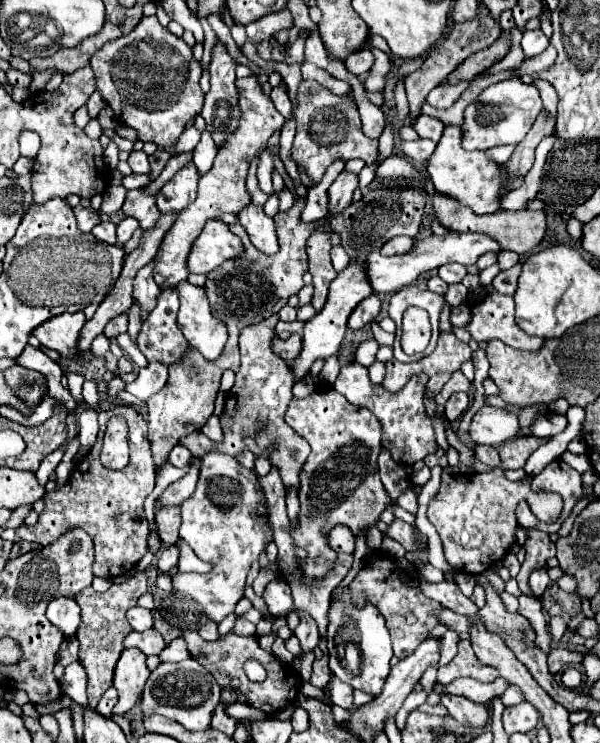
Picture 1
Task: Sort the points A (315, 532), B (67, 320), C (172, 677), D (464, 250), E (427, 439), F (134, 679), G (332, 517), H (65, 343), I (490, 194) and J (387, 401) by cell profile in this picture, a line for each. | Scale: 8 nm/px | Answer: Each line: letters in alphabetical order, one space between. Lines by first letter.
A G
B H
C
D
E J
F
I

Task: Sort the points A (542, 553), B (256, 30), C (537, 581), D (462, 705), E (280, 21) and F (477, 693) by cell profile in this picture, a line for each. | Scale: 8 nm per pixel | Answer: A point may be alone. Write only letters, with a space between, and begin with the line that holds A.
A
B E
C
D
F

